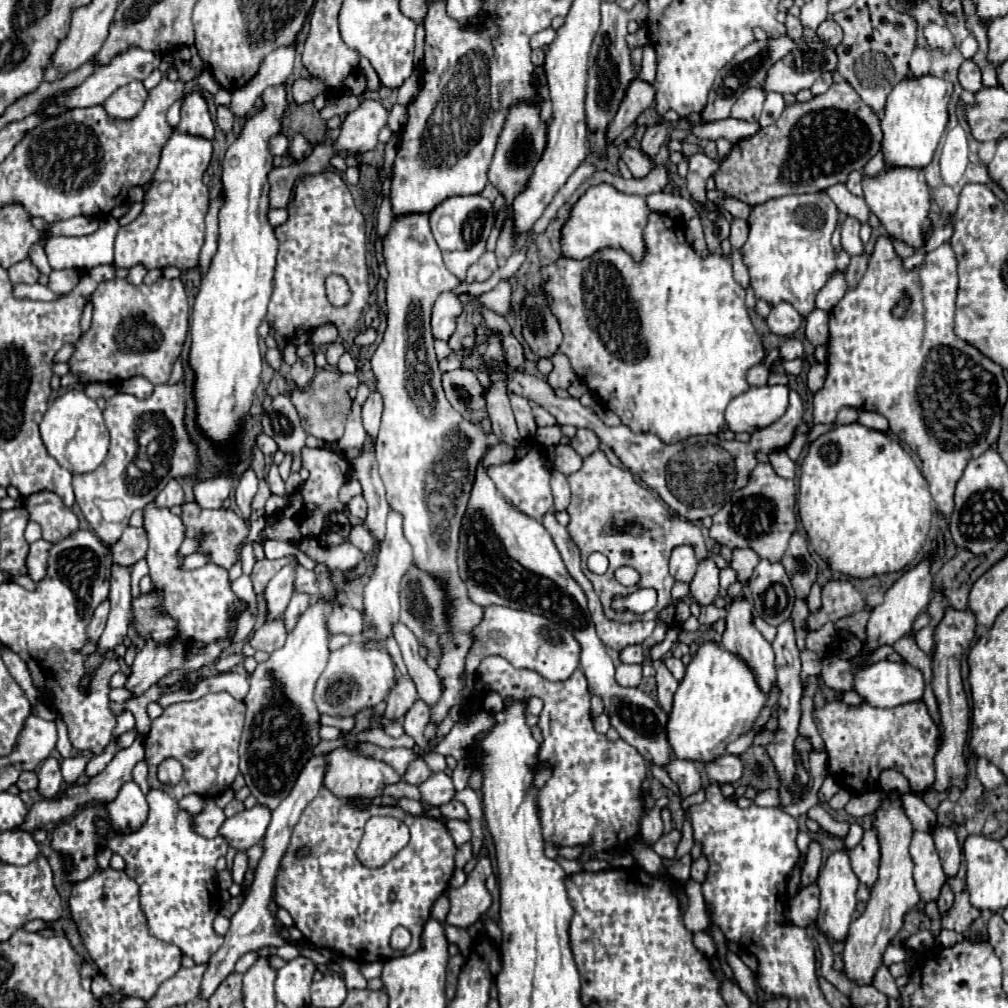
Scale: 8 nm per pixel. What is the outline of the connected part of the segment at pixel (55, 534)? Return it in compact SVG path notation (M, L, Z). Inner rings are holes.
M53 492L31 494L27 508L31 512L31 520L35 520L43 528L43 538L47 542L65 540L81 528L77 514L67 508L63 500Z

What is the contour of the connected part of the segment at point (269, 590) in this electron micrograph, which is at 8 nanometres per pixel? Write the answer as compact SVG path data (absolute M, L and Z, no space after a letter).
M289 562L269 580L265 588L269 618L279 618L285 612L295 590L295 568L297 568L297 562Z

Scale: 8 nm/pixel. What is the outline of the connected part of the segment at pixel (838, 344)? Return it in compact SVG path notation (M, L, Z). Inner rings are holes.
M879 238L869 268L855 290L849 290L829 314L829 346L827 346L827 380L813 396L813 422L833 424L843 406L879 412L889 420L891 432L899 436L923 462L923 478L929 484L933 502L939 512L953 512L955 484L965 464L993 446L1001 430L1001 408L1007 400L1007 382L999 364L983 356L975 346L959 340L953 332L953 312L957 296L957 260L949 244L925 254L923 264L913 270L903 268L903 260L895 256L893 242ZM903 300L911 300L905 316L895 316L893 308Z

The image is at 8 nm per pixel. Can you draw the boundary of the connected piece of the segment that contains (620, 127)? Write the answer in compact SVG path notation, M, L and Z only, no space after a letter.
M635 78L631 82L631 86L627 88L627 94L625 94L625 100L623 104L619 106L619 112L615 116L615 122L609 126L609 132L607 132L607 138L613 140L615 136L619 136L625 128L629 128L633 122L637 122L637 118L653 104L655 100L655 86L645 82L643 78Z

